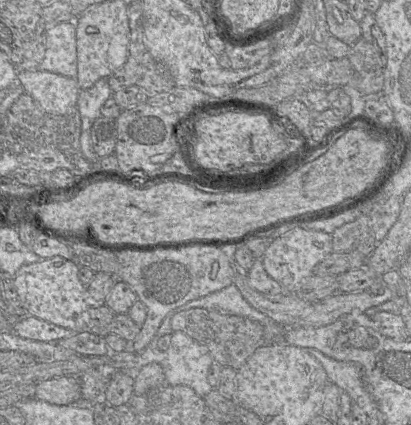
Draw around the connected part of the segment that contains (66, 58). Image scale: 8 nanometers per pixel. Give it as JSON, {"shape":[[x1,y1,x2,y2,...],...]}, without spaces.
{"shape":[[76,18,74,21,59,23,48,29,46,32,46,52,44,59,40,63,25,59,17,67,17,70,48,71,76,78]]}

